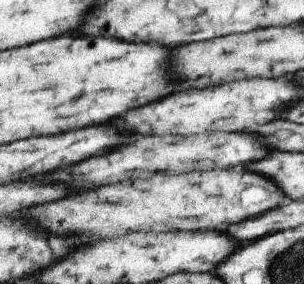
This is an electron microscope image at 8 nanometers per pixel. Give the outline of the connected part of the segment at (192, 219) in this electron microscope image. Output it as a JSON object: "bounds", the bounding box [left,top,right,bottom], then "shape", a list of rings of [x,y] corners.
{"bounds":[24,169,284,237],"shape":[[[230,169],[230,171],[202,171],[202,173],[182,173],[182,175],[154,175],[150,179],[134,179],[122,181],[116,185],[102,185],[98,189],[82,191],[76,195],[68,195],[56,203],[48,203],[36,207],[34,211],[24,211],[30,219],[36,219],[38,225],[50,229],[52,233],[84,233],[94,237],[120,237],[128,229],[130,231],[202,231],[202,229],[216,229],[222,231],[226,225],[238,223],[242,219],[258,217],[274,207],[278,207],[284,199],[284,193],[266,177],[258,173],[250,173],[243,169]]]}

